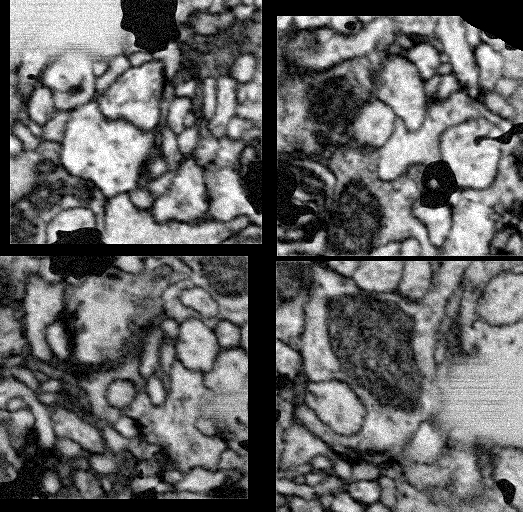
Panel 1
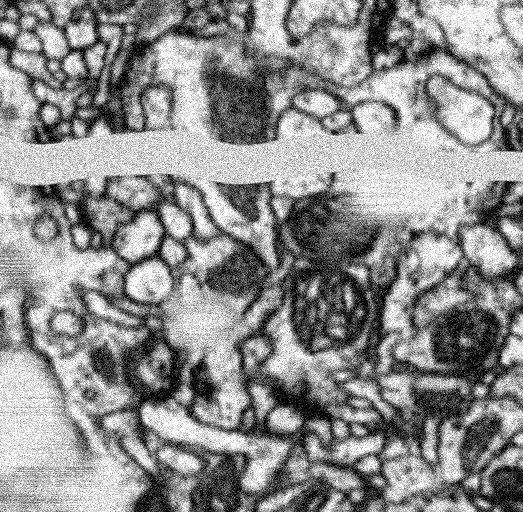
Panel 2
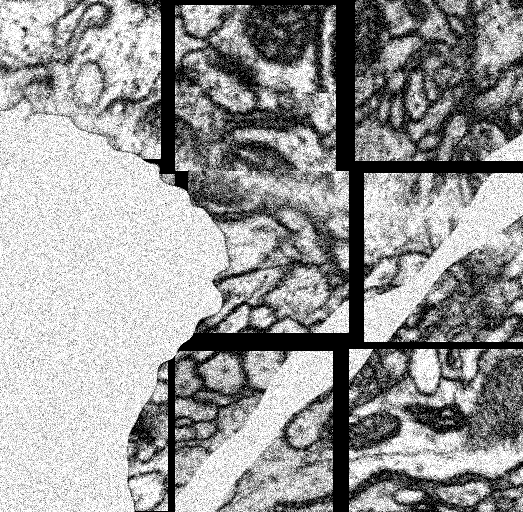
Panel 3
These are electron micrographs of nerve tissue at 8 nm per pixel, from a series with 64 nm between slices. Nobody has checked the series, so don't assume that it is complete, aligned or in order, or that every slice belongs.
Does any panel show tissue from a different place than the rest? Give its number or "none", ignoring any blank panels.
none

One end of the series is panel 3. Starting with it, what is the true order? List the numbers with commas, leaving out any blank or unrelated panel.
3, 2, 1

